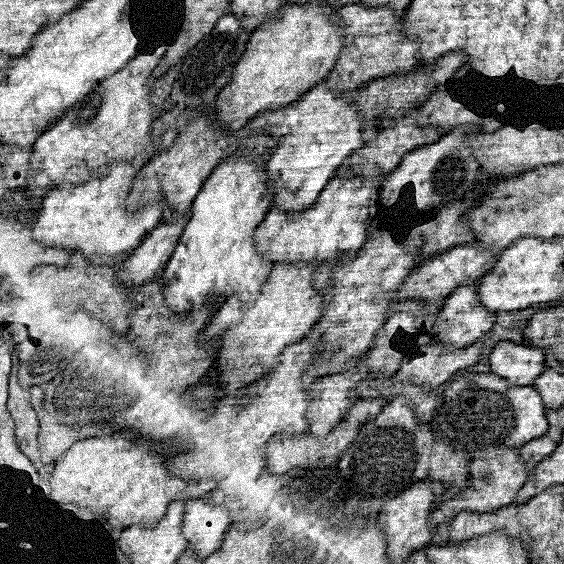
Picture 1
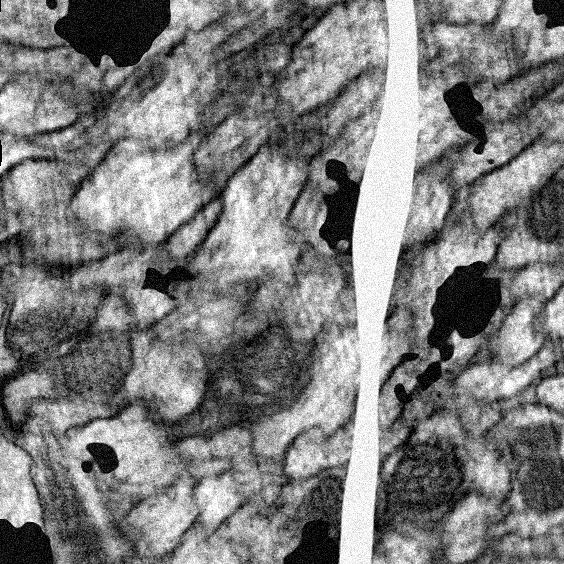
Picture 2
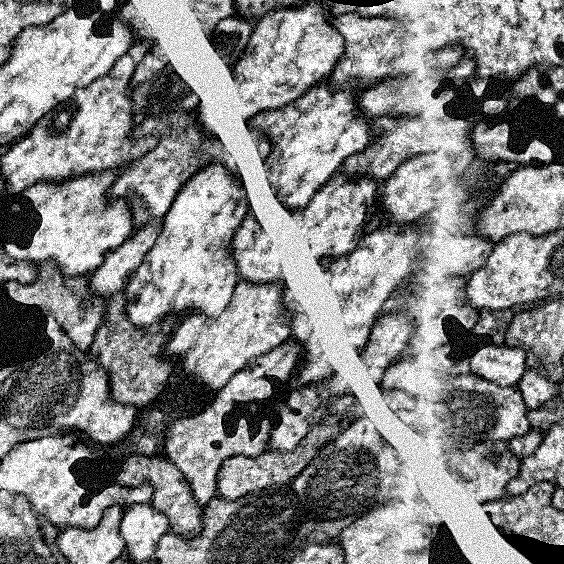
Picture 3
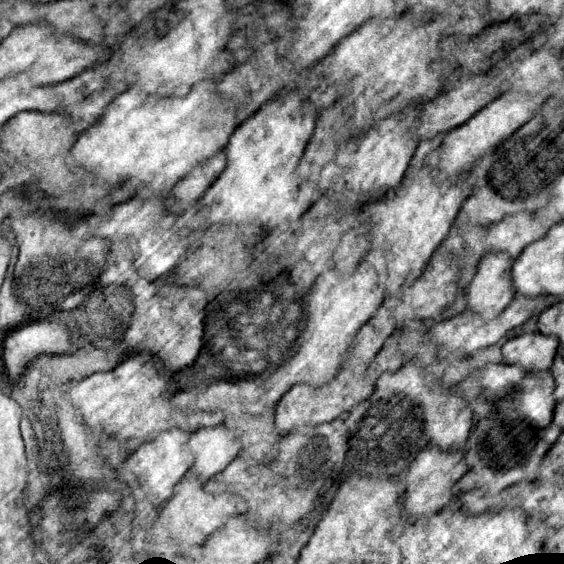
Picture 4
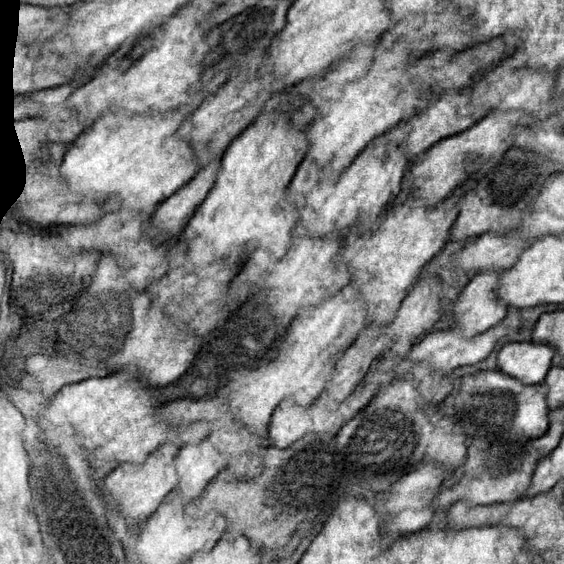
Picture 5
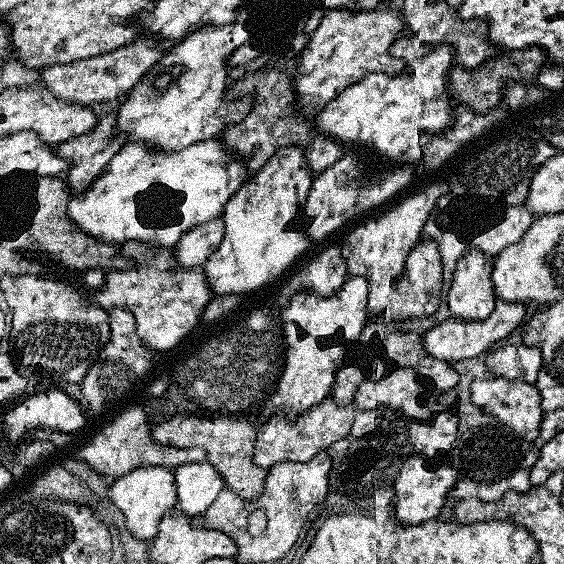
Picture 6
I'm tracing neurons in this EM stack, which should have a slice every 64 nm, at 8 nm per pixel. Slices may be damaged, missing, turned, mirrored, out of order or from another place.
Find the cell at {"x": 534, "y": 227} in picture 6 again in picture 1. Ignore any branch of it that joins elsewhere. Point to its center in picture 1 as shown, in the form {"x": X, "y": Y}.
{"x": 534, "y": 273}

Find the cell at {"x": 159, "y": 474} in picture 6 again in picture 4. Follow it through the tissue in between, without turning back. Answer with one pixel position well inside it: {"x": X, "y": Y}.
{"x": 160, "y": 464}

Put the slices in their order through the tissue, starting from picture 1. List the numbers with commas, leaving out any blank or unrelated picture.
1, 3, 5, 2, 4, 6

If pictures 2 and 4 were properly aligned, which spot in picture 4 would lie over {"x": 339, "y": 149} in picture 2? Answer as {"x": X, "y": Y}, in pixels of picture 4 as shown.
{"x": 340, "y": 108}

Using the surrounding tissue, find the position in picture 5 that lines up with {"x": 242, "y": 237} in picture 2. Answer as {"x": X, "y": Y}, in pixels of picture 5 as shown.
{"x": 242, "y": 199}

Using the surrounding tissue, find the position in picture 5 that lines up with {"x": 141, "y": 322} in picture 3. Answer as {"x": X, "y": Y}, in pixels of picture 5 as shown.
{"x": 196, "y": 270}

